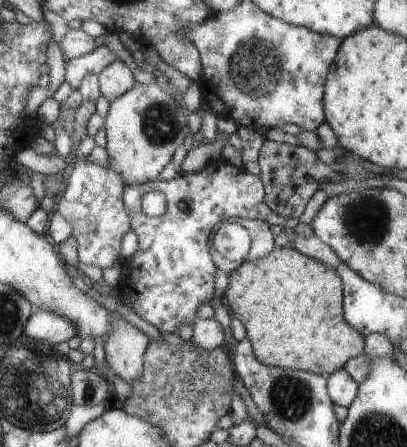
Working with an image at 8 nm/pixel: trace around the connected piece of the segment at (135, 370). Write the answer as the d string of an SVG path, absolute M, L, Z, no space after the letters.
M111 313L111 332L104 341L107 366L114 375L133 384L143 372L143 357L150 343L146 334Z

